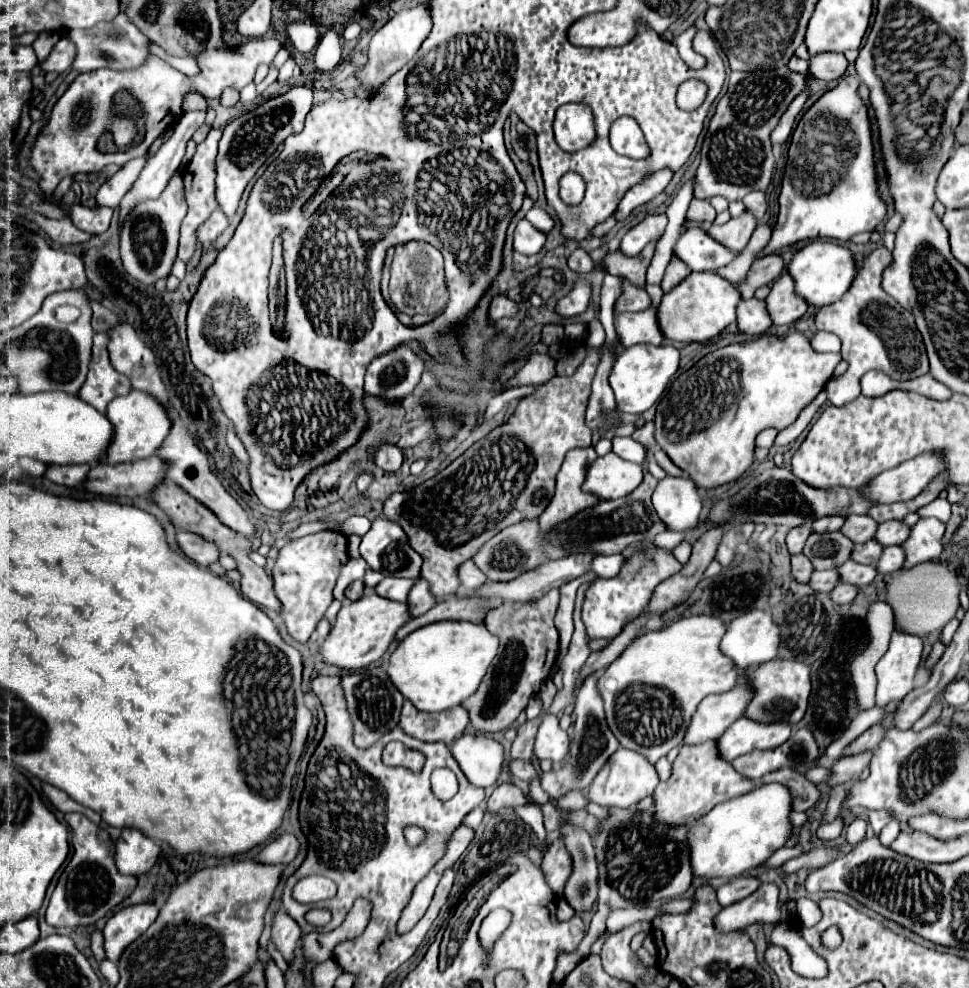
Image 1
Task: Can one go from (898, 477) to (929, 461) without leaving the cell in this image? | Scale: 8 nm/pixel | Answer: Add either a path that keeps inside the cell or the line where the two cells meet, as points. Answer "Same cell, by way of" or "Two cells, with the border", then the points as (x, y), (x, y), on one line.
Same cell, by way of (914, 474)

